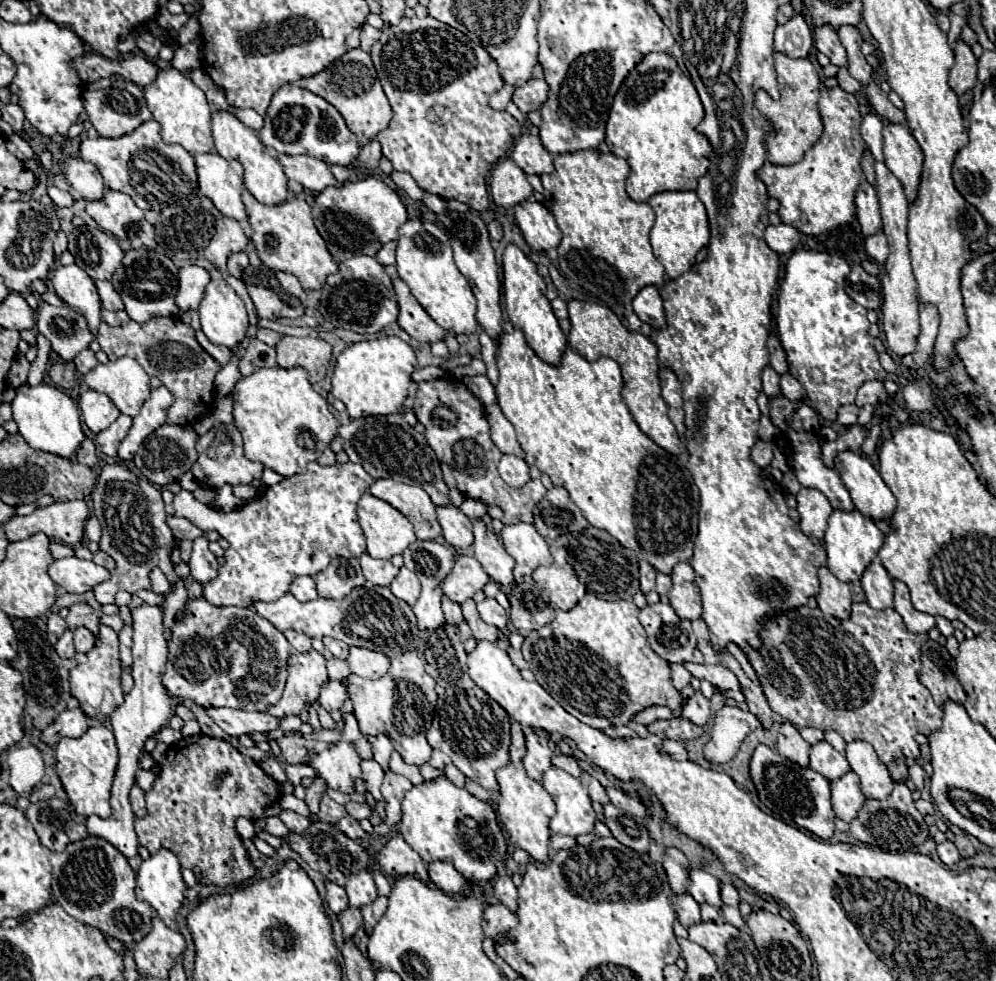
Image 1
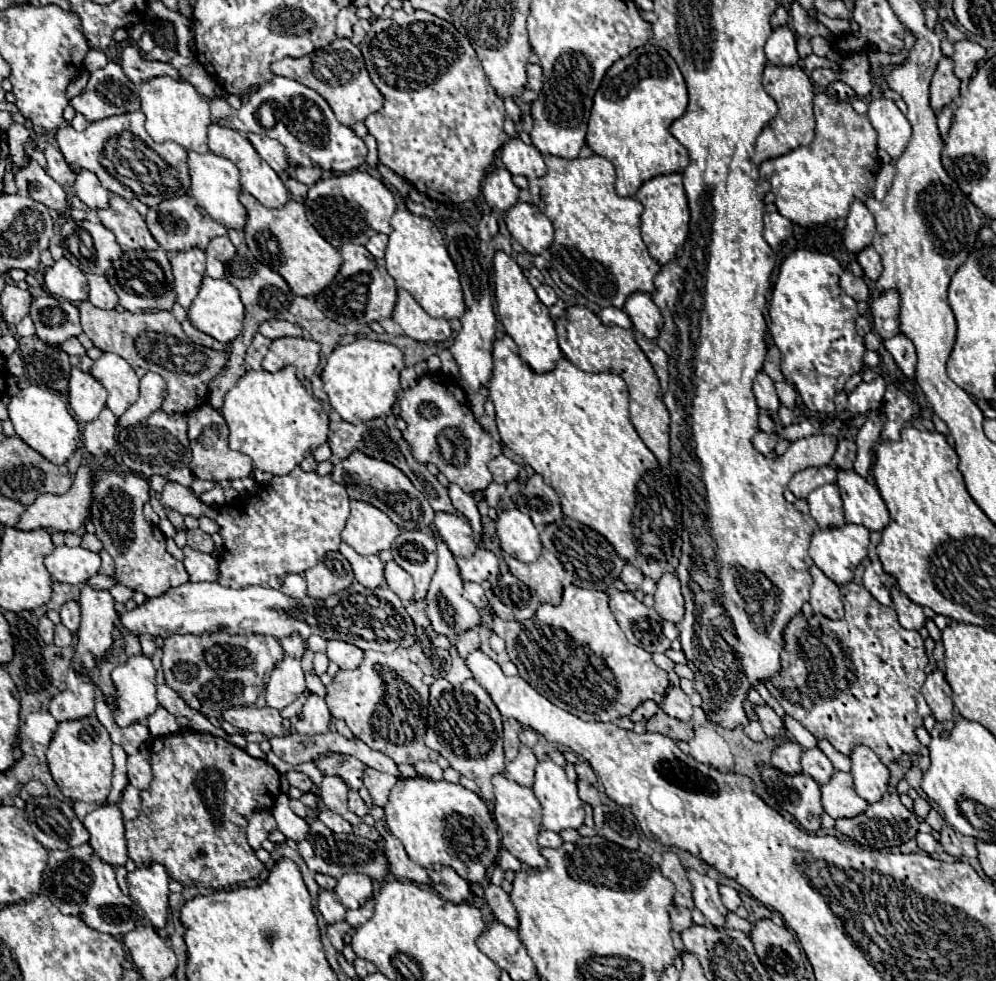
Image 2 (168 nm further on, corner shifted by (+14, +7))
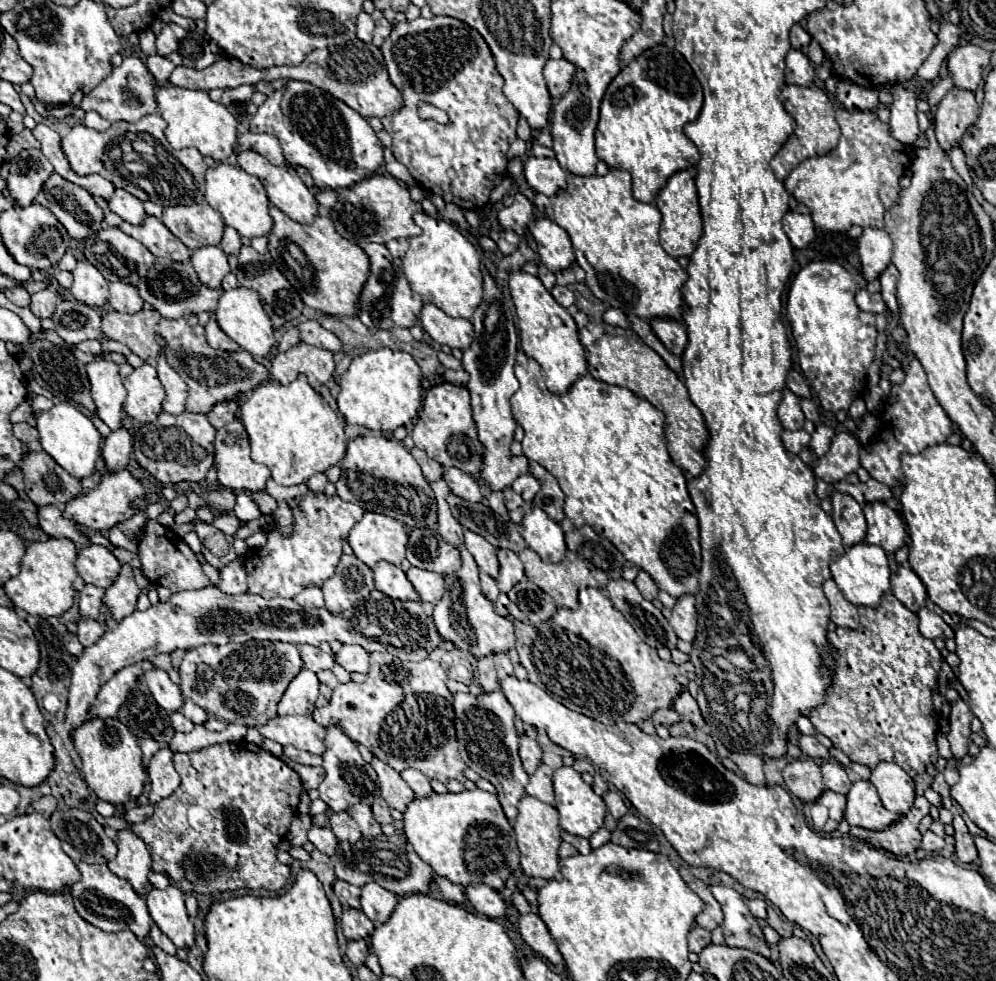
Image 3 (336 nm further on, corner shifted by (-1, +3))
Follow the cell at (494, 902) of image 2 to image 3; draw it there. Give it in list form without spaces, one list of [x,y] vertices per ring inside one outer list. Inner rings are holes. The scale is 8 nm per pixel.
[[[520,915],[520,935],[522,939],[532,947],[532,951],[544,959],[548,959],[552,965],[564,965],[564,959],[548,931],[548,927],[544,925],[544,921],[534,915]]]

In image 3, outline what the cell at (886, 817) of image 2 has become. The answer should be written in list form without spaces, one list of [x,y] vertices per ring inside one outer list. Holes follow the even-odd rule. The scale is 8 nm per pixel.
[[[916,797],[910,813],[902,815],[900,821],[896,821],[888,829],[868,831],[868,829],[862,829],[862,827],[852,827],[850,835],[866,841],[868,845],[872,845],[876,849],[890,851],[896,857],[906,857],[920,847],[922,835],[918,831],[918,823],[928,813],[930,813],[930,803],[926,801],[926,797]]]

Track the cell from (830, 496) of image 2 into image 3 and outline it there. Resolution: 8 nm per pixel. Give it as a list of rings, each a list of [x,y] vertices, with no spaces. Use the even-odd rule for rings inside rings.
[[[832,493],[832,519],[846,547],[866,539],[866,519],[862,507],[846,493]]]

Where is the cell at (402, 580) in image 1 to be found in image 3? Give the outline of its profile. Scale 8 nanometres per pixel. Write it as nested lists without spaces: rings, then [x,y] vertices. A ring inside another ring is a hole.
[[[410,567],[406,575],[408,575],[410,583],[414,585],[414,589],[418,591],[420,601],[438,603],[442,599],[442,595],[444,595],[444,577],[440,573]]]

